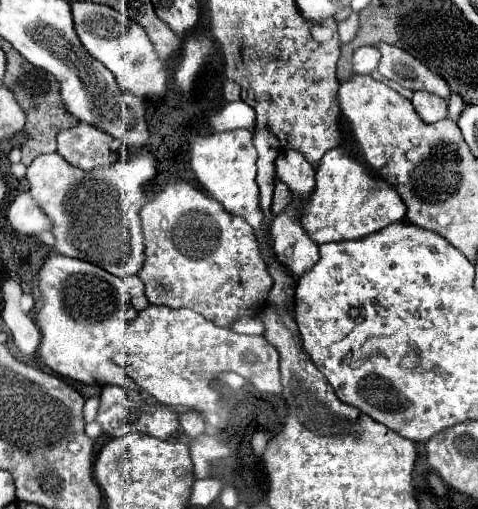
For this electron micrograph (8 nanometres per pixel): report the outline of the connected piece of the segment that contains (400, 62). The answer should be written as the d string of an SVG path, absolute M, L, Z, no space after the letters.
M375 44L375 48L379 48L381 52L377 70L385 78L395 80L403 88L409 88L409 90L427 90L443 98L449 98L447 82L441 76L433 74L419 60L415 60L409 52L405 52L403 48L391 46L391 44Z

